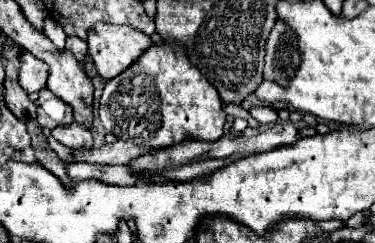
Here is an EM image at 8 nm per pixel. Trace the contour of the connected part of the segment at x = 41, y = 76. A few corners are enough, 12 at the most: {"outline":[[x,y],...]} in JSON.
{"outline":[[18,54],[18,82],[26,92],[46,86],[48,68],[34,54]]}

